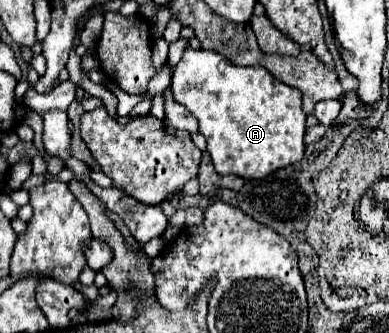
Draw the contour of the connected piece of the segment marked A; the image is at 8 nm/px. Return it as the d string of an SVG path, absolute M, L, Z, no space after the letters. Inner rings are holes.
M186 49L172 77L172 95L176 103L184 105L196 119L198 131L206 137L206 149L212 157L214 169L220 175L238 175L244 179L264 179L276 169L298 163L304 155L306 115L300 103L300 91L274 83L276 79L264 67L238 67L218 53Z

